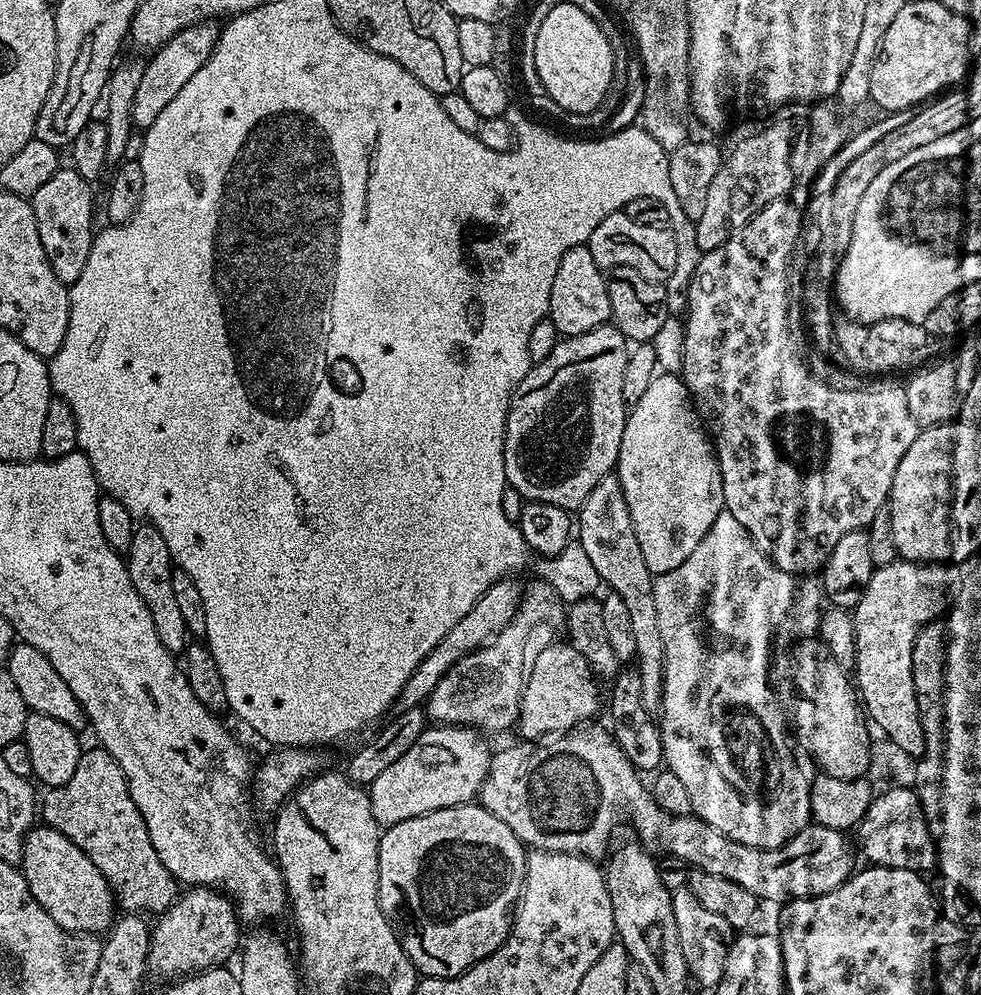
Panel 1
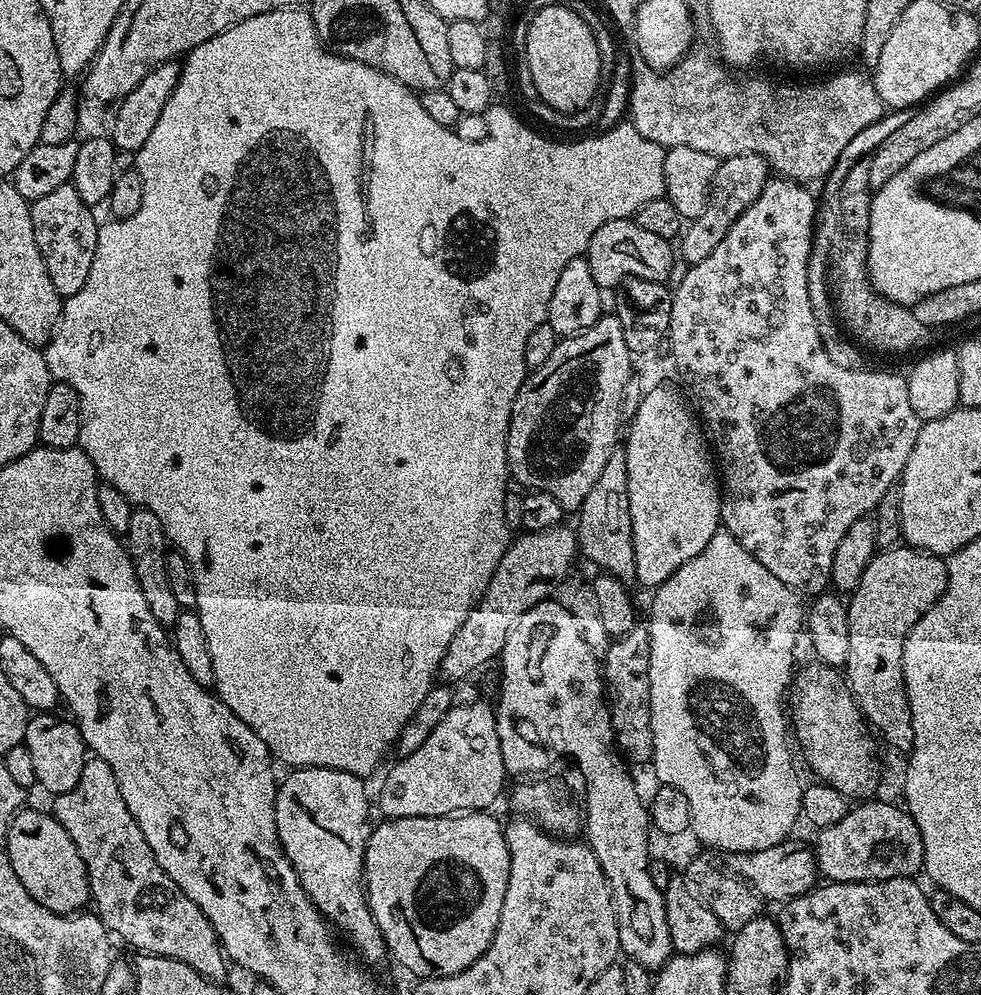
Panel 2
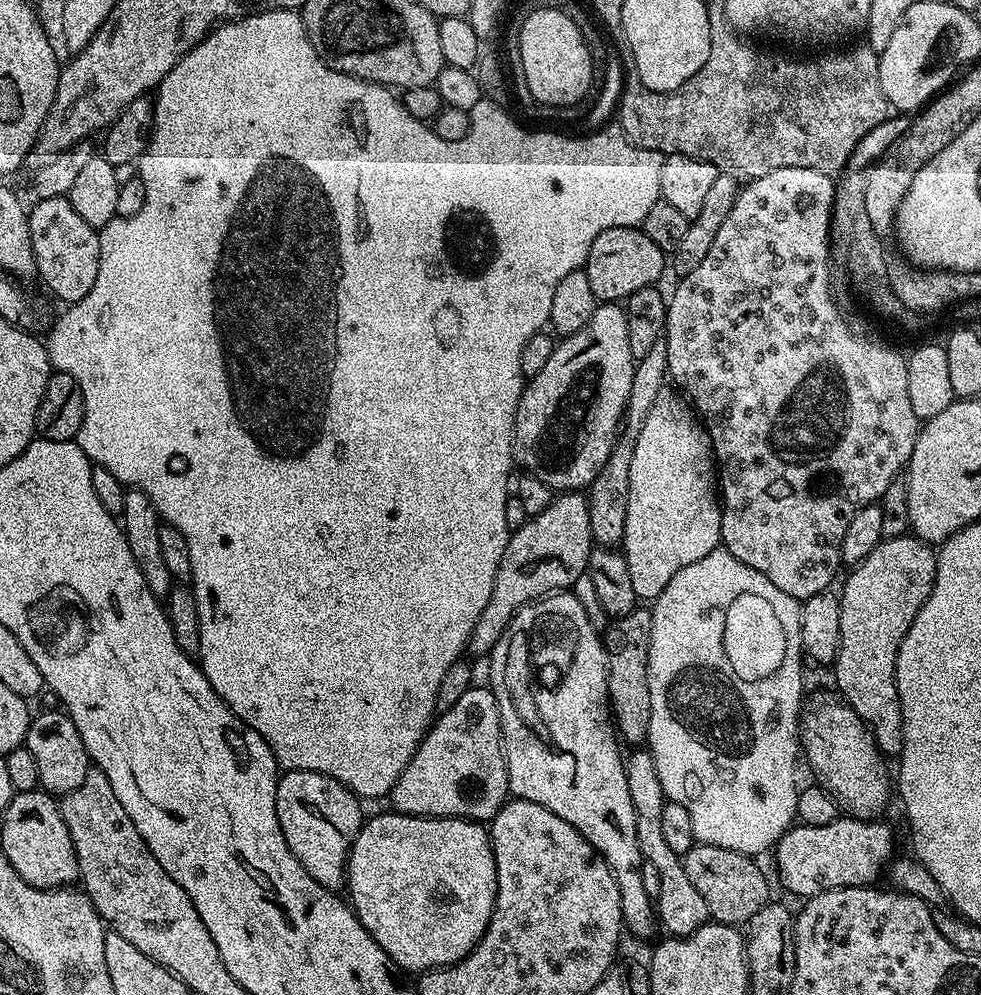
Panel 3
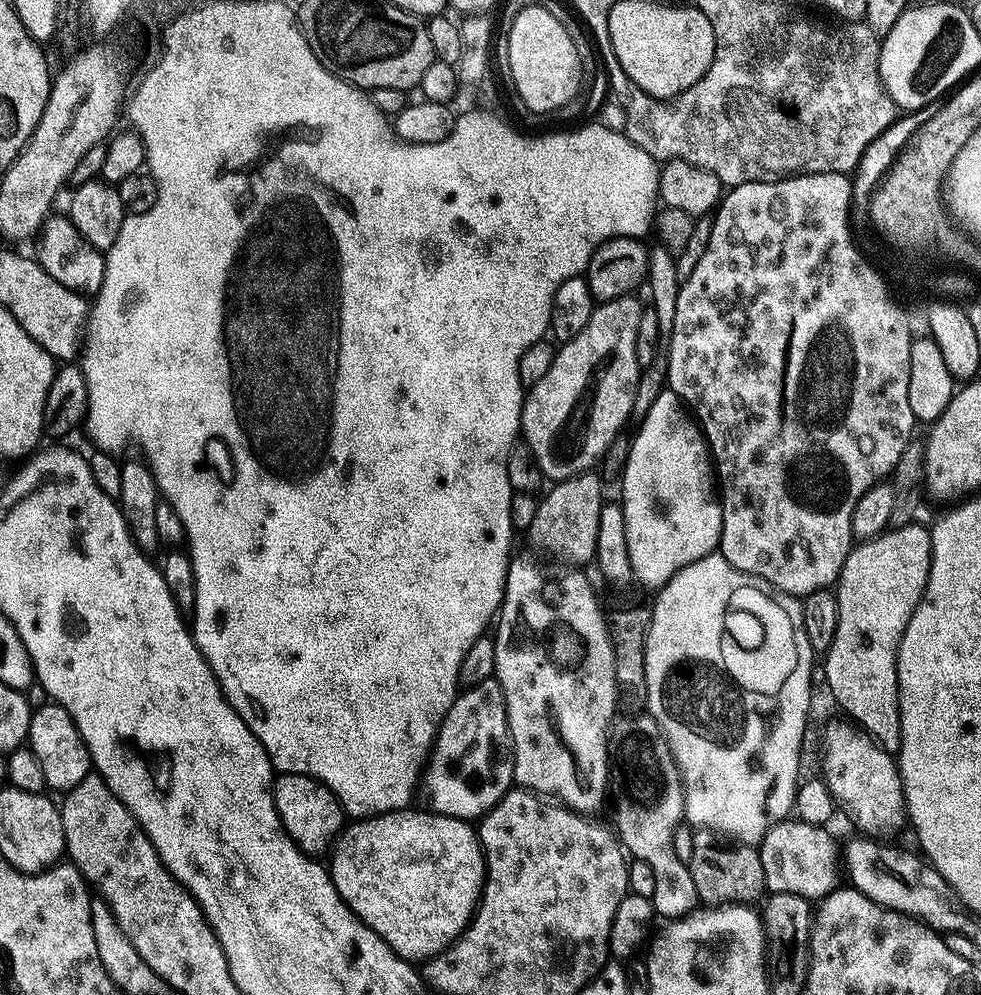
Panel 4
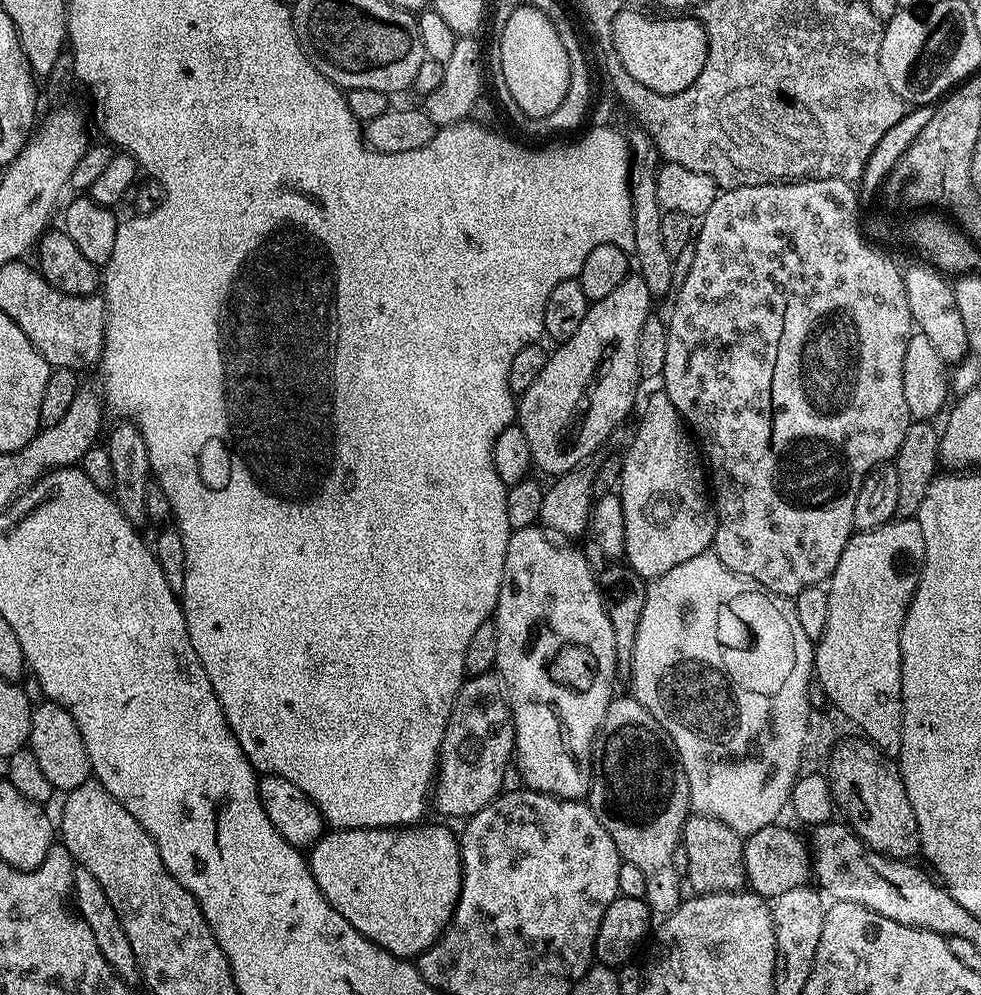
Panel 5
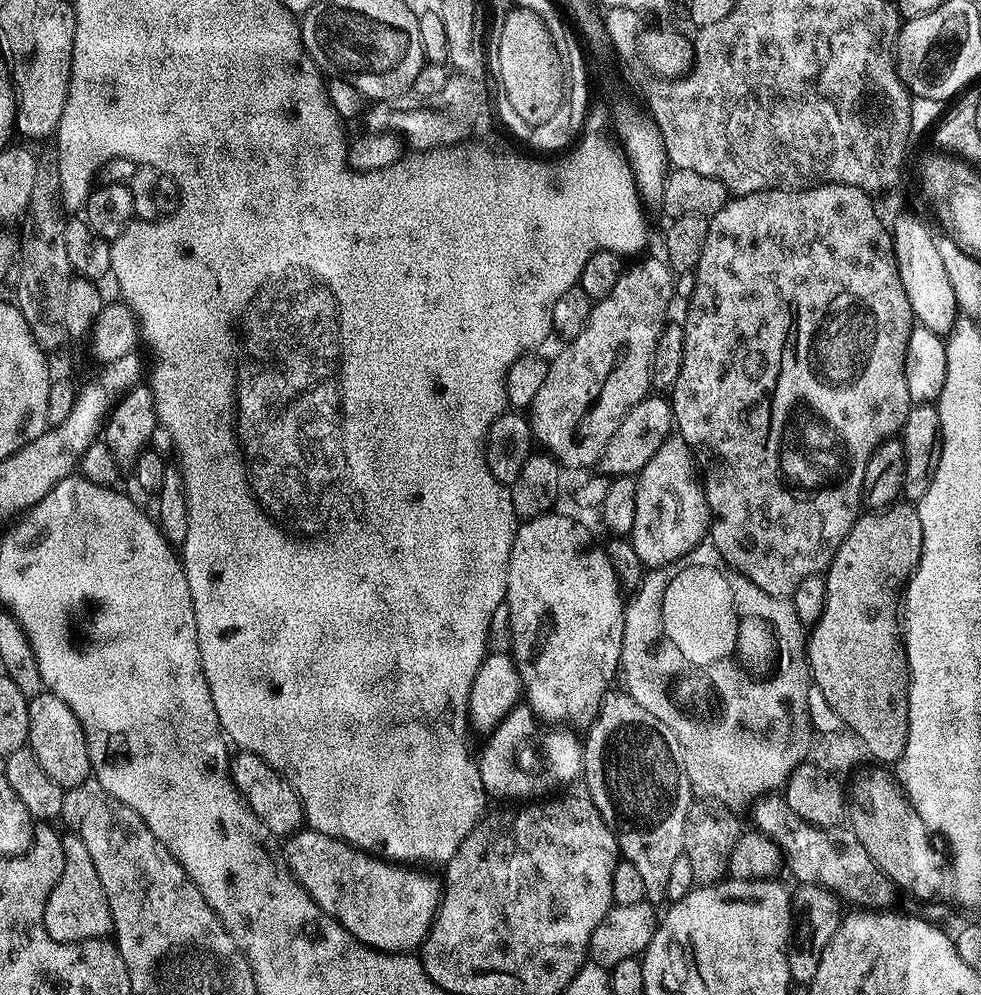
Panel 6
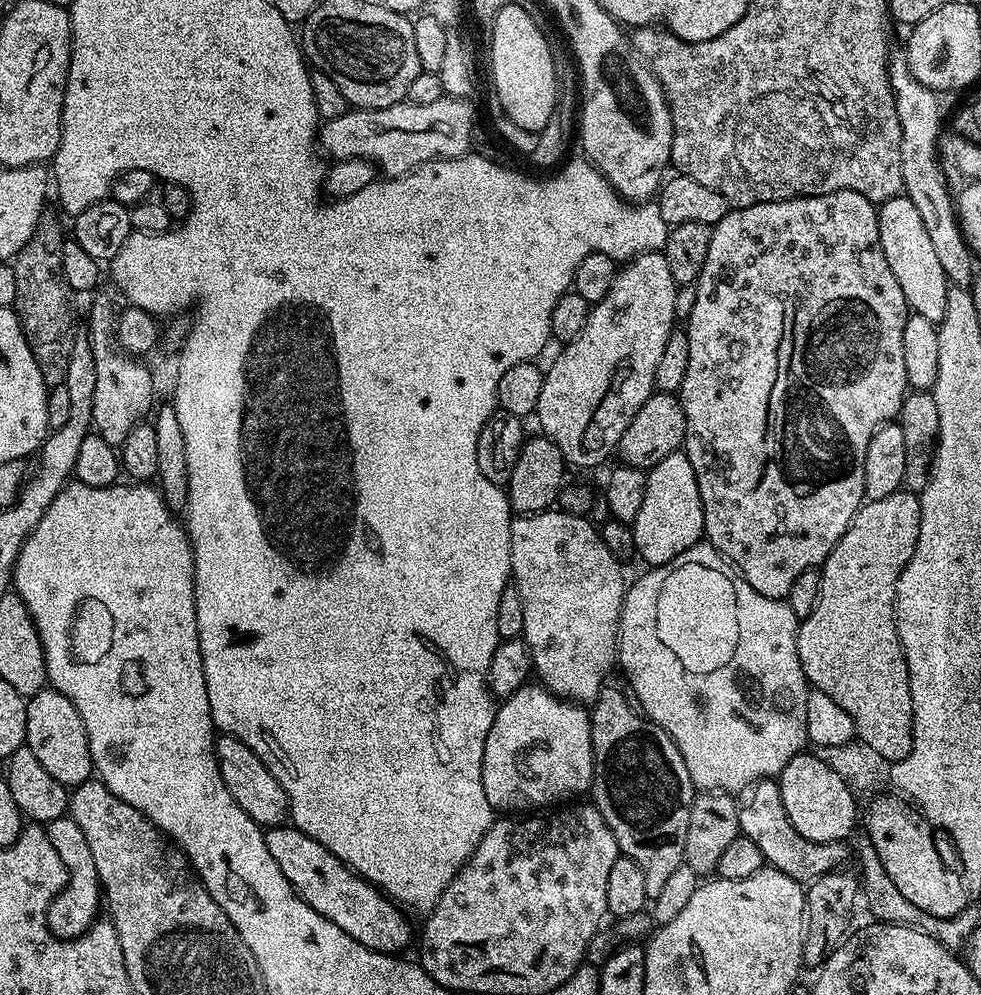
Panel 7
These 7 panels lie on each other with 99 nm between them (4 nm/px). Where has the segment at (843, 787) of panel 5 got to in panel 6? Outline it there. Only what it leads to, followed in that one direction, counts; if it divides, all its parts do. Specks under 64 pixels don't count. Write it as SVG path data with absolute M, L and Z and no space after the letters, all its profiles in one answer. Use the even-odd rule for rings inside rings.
M872 766L876 768L861 767L851 773L852 781L846 784L846 820L852 832L862 842L866 854L875 862L876 867L888 877L893 885L898 884L906 888L912 895L920 900L932 900L940 887L945 887L946 872L940 869L940 856L932 845L933 837L928 828L918 818L918 810L908 801L908 793L900 785L899 780L887 767Z

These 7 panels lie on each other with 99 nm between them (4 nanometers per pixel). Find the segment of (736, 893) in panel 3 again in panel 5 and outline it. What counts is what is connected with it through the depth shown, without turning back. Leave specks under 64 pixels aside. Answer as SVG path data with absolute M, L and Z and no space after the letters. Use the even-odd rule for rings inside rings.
M689 815L684 824L682 833L682 860L688 863L686 868L686 884L693 889L693 893L702 896L713 896L715 892L739 892L745 887L744 874L744 840L730 826L723 824L721 820L715 820L713 816Z

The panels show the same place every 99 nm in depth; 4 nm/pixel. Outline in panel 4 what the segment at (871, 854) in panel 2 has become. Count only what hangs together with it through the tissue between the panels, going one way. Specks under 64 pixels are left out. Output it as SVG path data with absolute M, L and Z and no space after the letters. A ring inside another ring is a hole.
M799 818L778 821L758 845L765 889L769 893L798 894L809 902L819 901L829 892L835 892L838 887L836 881L838 848L836 852L836 844L828 830L827 827L808 824Z

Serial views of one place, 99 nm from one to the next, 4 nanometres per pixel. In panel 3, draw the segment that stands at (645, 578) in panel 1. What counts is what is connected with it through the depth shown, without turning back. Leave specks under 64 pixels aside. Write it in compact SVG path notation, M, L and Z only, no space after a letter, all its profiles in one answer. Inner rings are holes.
M661 338L654 342L646 358L635 361L635 366L634 378L630 382L628 406L624 410L622 427L616 442L610 450L610 458L606 458L606 466L598 470L598 478L594 478L594 482L586 489L592 539L600 546L616 546L624 539L626 506L630 494L630 461L634 459L634 446L638 446L638 434L642 434L642 426L646 426L646 417L654 407L654 398L658 398L658 394L665 391L666 381L669 379L668 341Z

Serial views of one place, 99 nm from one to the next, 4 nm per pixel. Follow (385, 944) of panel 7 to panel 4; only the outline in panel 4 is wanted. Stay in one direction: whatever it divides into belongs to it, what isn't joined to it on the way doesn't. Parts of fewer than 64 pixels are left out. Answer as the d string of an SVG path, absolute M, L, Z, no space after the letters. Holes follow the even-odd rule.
M393 810L367 818L360 818L355 822L349 823L341 831L338 839L335 841L334 847L331 849L332 866L330 864L330 877L334 882L338 894L342 898L342 902L346 902L348 909L367 928L374 930L374 934L378 934L378 938L382 938L388 943L404 960L409 962L417 962L416 960L427 962L432 957L437 956L439 952L449 948L464 933L464 929L471 924L480 903L480 893L484 891L486 869L484 867L484 849L480 846L477 829L469 821L459 820L453 816L440 816L431 810L423 810L424 812L412 811Z

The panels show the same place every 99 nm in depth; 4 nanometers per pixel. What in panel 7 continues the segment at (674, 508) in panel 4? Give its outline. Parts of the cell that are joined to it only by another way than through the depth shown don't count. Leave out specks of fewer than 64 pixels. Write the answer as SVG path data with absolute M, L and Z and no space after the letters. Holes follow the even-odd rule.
M671 452L662 462L647 469L646 498L632 519L636 556L645 560L645 565L659 566L678 558L690 546L701 543L704 536L704 507L698 494L698 478L694 466L690 466L687 452Z

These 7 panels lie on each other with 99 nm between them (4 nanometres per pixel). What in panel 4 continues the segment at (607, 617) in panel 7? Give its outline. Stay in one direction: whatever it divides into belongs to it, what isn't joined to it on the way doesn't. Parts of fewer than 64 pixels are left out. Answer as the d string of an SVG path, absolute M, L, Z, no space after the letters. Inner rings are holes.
M513 559L508 566L508 582L504 586L504 600L500 603L498 619L495 621L494 679L504 695L504 705L508 715L508 735L512 754L512 775L521 789L544 798L555 798L563 807L581 814L593 814L605 807L608 792L608 733L610 721L617 715L616 679L614 678L614 650L608 637L608 622L605 613L600 613L598 593L590 588L583 571L572 570L569 576L561 578L557 584L547 584L544 576L528 560Z

